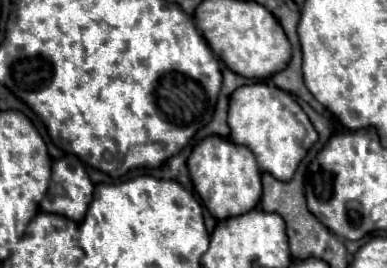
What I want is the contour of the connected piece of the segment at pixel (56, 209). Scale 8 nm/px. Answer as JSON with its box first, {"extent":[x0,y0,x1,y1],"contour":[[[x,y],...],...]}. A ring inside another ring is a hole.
{"extent":[40,154,94,222],"contour":[[[68,154],[54,162],[48,196],[42,200],[40,210],[82,222],[92,200],[92,192],[94,184],[86,174],[84,164],[74,154]]]}

